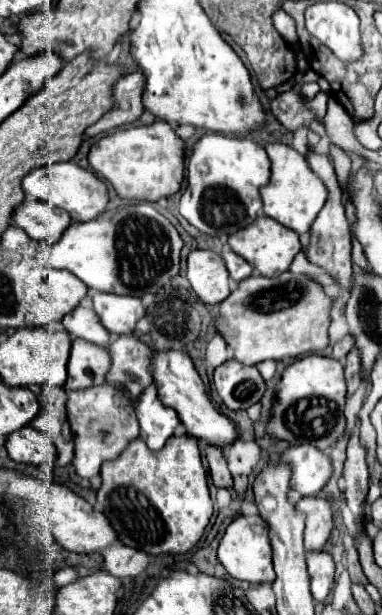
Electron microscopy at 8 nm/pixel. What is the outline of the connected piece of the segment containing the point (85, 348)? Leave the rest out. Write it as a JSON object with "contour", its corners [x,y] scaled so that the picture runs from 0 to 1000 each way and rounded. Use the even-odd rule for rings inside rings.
{"contour":[[[188,553],[183,585],[178,585],[178,618],[168,631],[209,634],[230,628],[257,628],[272,621],[272,611],[288,598],[283,569],[225,553]]]}

